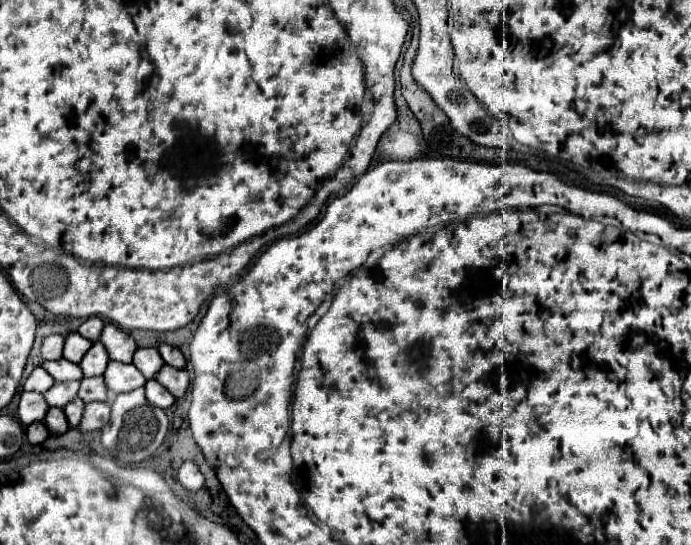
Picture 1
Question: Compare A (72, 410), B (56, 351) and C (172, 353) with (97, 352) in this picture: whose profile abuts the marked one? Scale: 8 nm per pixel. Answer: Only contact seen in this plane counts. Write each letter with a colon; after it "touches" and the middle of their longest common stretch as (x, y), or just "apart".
A: apart
B: apart
C: apart

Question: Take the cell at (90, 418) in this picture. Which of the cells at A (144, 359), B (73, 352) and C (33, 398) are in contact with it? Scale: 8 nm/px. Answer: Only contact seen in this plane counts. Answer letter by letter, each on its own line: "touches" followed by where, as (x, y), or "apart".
A: apart
B: apart
C: apart

